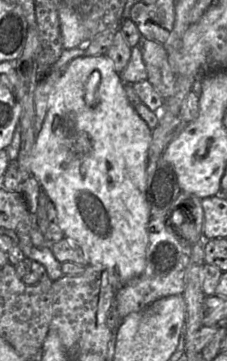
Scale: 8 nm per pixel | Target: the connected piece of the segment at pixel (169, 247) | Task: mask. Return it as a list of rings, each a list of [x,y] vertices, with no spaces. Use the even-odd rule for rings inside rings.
[[[150,219],[147,232],[149,242],[144,271],[115,293],[115,305],[120,323],[128,314],[140,311],[162,297],[182,295],[184,291],[184,277],[192,245],[180,235],[177,227],[173,227],[165,219]]]

